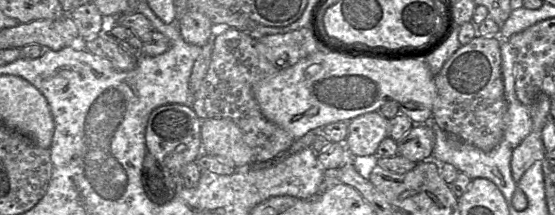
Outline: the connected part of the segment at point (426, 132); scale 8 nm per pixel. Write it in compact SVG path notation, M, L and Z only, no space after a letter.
M414 125L399 141L398 155L420 163L434 160L432 156L435 144L435 133L429 125Z

